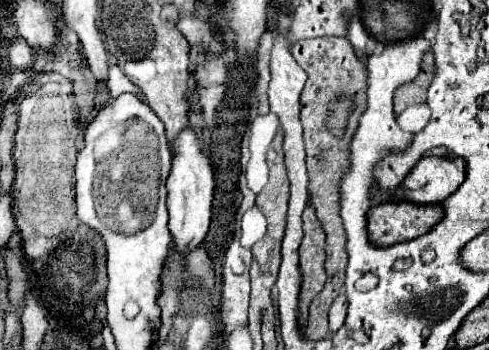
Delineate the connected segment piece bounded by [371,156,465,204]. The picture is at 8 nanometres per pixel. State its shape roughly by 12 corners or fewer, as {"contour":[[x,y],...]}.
{"contour":[[419,158],[399,192],[373,202],[439,204],[463,182],[461,158]]}

